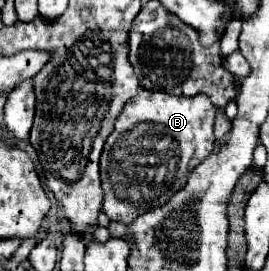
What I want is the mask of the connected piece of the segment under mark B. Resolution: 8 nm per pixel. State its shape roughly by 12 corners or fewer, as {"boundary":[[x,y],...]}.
{"boundary":[[143,91],[101,157],[103,213],[165,205],[211,155],[207,97]]}

